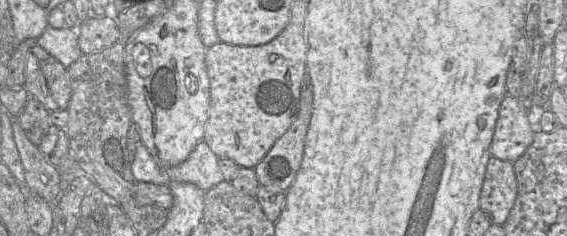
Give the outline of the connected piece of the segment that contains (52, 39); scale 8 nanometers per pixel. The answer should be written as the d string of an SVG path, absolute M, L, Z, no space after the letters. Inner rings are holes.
M48 26L36 43L68 68L82 56L78 43L78 32L71 28Z

